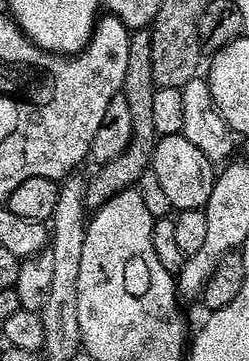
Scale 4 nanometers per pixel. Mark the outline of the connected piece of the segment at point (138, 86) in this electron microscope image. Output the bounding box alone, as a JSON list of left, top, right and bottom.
[85,29,157,208]

